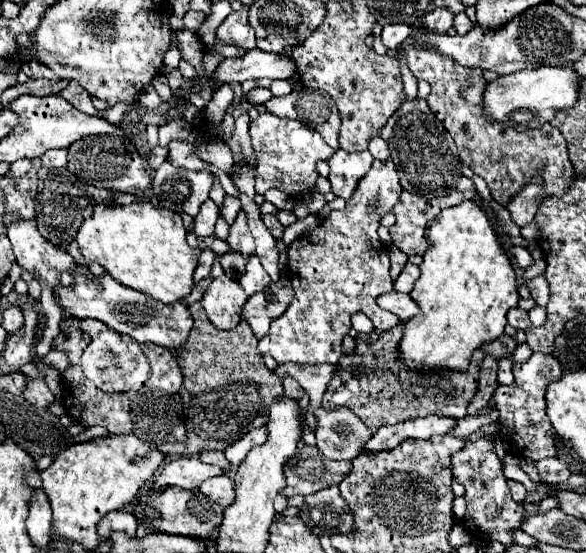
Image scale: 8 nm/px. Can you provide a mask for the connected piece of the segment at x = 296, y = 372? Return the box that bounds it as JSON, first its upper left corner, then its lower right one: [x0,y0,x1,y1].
[275,365,335,409]

